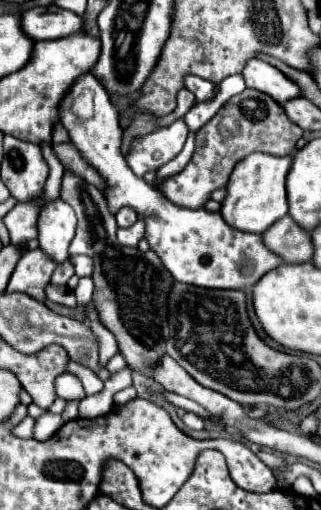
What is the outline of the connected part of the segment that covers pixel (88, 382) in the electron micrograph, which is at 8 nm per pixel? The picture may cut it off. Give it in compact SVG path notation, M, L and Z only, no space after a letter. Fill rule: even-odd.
M69 360L67 372L77 374L77 378L81 380L87 396L89 394L97 394L103 388L103 382L97 378L97 374L93 370L87 370L87 366L79 366L79 362L75 362L75 360Z

